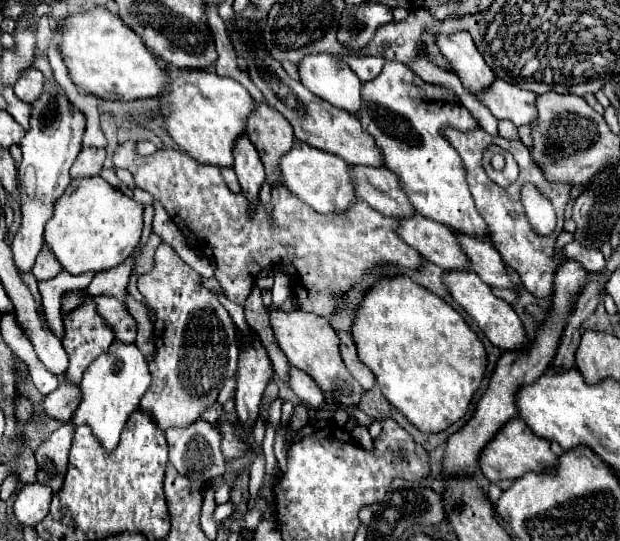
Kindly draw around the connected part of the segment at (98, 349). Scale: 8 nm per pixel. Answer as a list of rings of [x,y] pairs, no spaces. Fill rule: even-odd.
[[[86,297],[80,307],[76,307],[72,313],[68,313],[68,317],[62,319],[62,323],[64,323],[62,347],[64,347],[64,351],[68,353],[68,359],[70,359],[70,365],[68,365],[68,369],[66,369],[66,373],[64,373],[62,379],[78,385],[84,369],[86,369],[100,353],[106,353],[106,351],[108,351],[108,347],[110,347],[112,341],[114,341],[114,335],[112,335],[112,329],[110,329],[108,325],[104,325],[102,317],[96,313],[96,305],[94,305],[94,299],[92,299],[92,297]]]

